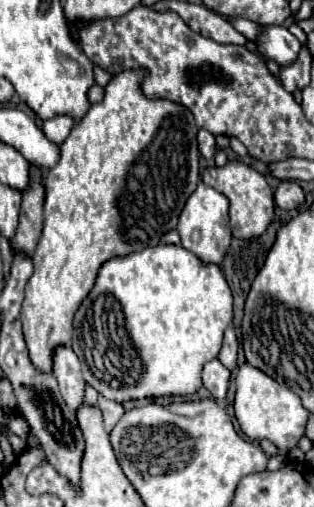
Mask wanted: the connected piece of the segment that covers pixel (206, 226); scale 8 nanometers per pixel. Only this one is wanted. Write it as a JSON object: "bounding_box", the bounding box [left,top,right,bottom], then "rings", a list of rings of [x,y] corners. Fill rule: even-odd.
{"bounding_box":[177,183,231,263],"rings":[[[199,183],[195,193],[187,199],[181,215],[179,215],[179,225],[177,231],[181,235],[181,245],[199,259],[209,261],[209,263],[219,263],[229,247],[231,241],[231,231],[229,231],[229,201],[223,193],[215,191],[213,187],[207,187],[205,183]]]}

